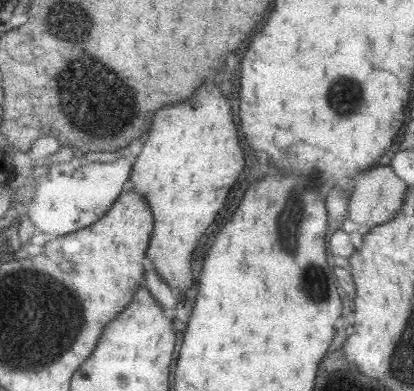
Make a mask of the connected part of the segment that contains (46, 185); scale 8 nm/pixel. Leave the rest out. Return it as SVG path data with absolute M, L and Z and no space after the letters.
M125 156L114 162L98 162L74 157L61 164L51 164L42 169L40 187L32 203L21 207L41 233L50 238L65 236L89 228L100 221L121 194L129 188L134 163Z

